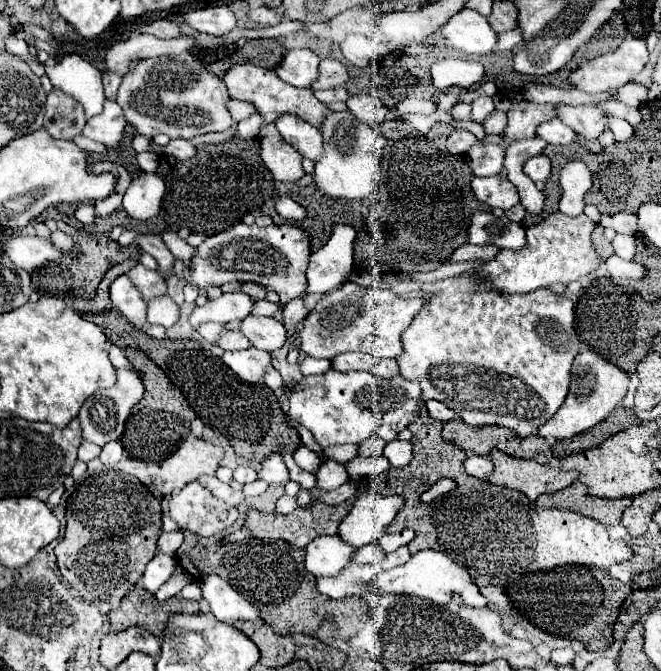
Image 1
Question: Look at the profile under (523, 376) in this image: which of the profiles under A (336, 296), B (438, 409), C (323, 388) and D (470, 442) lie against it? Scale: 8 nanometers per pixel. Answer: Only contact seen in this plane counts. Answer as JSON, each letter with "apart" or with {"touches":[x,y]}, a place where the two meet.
{"A":{"touches":[413,317]},"B":{"touches":[443,404]},"C":{"touches":[415,382]},"D":{"touches":[490,425]}}

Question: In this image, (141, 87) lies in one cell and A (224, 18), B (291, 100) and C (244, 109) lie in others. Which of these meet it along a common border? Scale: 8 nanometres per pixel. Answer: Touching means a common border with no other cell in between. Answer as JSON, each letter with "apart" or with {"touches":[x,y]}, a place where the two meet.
{"A":"apart","B":{"touches":[226,88]},"C":{"touches":[229,111]}}

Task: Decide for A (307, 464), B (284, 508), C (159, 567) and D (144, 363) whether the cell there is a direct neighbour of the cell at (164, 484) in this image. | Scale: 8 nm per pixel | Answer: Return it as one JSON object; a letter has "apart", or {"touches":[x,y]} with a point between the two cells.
{"A":"apart","B":"apart","C":"apart","D":{"touches":[176,449]}}

